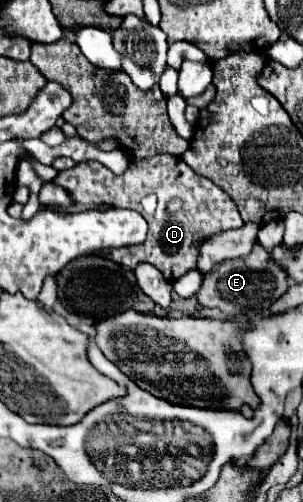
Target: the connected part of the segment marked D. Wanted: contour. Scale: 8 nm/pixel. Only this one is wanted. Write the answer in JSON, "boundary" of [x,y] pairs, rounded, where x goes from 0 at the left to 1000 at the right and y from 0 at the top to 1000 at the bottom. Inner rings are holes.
{"boundary":[[[551,305],[505,309],[485,317],[426,317],[426,333],[413,337],[406,349],[373,349],[366,337],[353,337],[327,321],[267,321],[241,337],[201,341],[175,361],[234,384],[241,400],[254,404],[254,412],[241,416],[248,424],[314,416],[327,404],[459,420],[492,444],[485,480],[465,488],[439,488],[432,496],[366,496],[366,504],[327,508],[426,536],[446,536],[465,520],[485,520],[512,528],[551,560],[591,556],[597,548],[611,548],[624,536],[644,532],[663,488],[644,476],[650,468],[696,472],[756,456],[789,456],[802,448],[802,436],[776,404],[762,400],[762,392],[749,392],[749,384],[736,384],[736,376],[723,376],[683,353],[650,349],[597,313],[571,313]],[[485,384],[512,384],[525,396],[518,420],[505,428],[472,424],[465,412],[465,392]],[[571,392],[591,392],[604,400],[604,412],[578,424],[551,416]]]}

